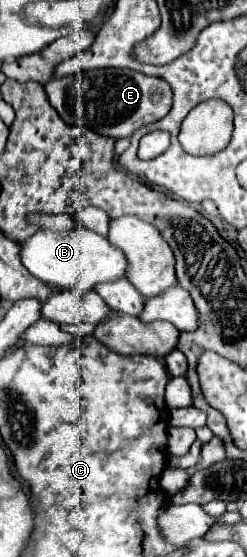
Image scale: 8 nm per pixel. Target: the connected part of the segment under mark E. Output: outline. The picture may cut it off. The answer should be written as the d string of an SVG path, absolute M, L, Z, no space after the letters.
M126 68L86 70L50 80L44 86L52 108L66 124L82 124L112 138L132 136L134 130L164 118L172 108L172 88L166 80Z

